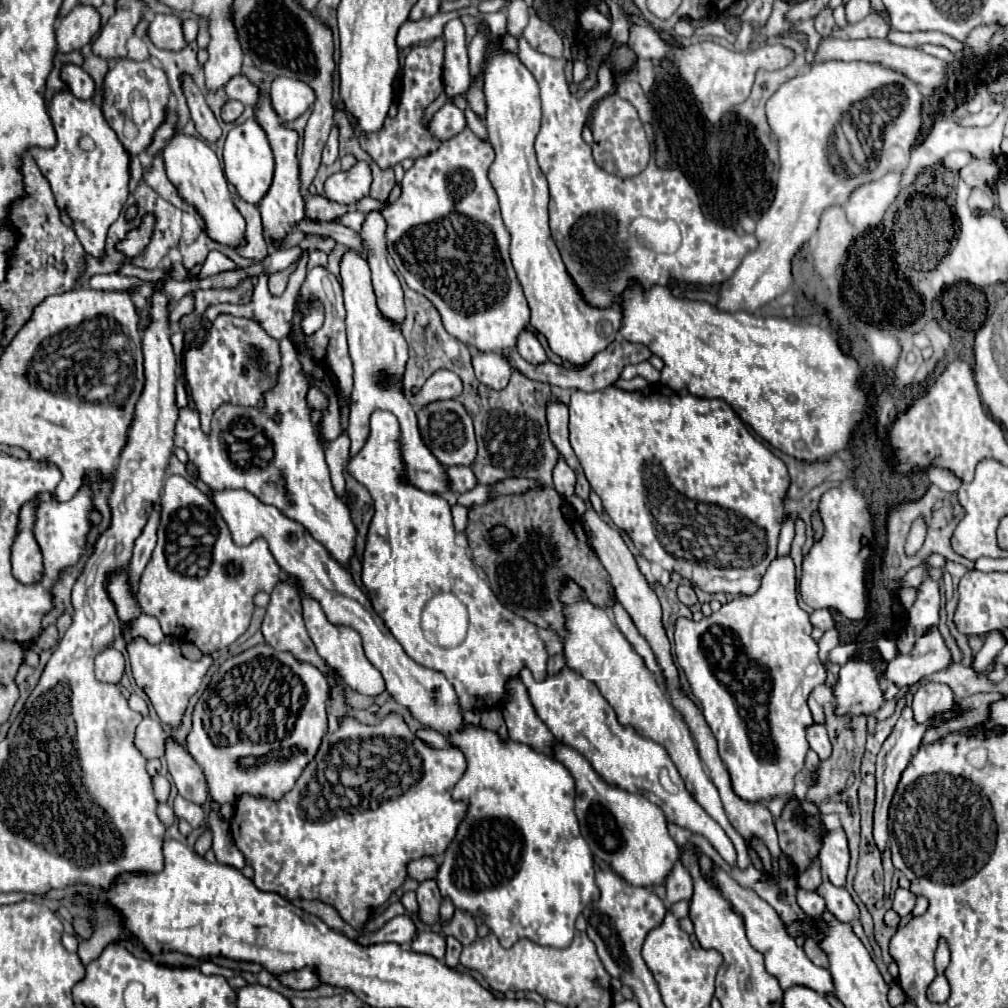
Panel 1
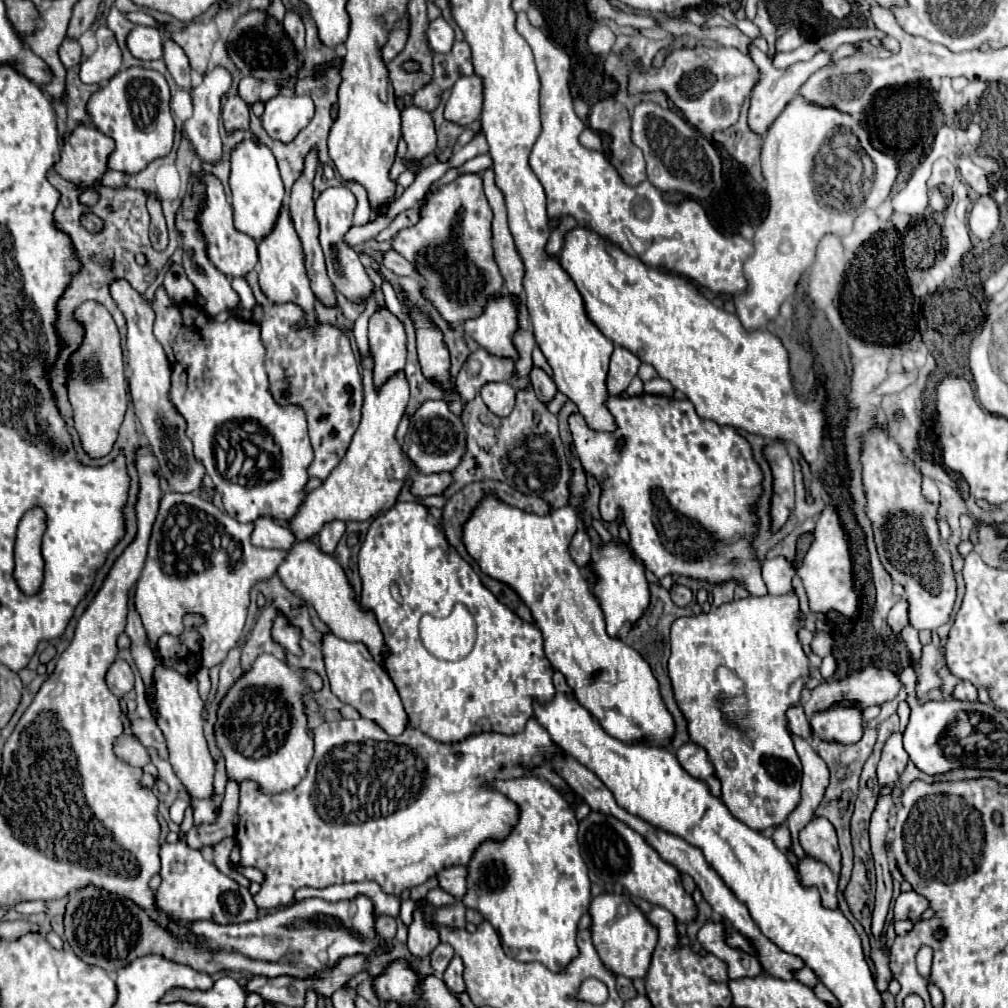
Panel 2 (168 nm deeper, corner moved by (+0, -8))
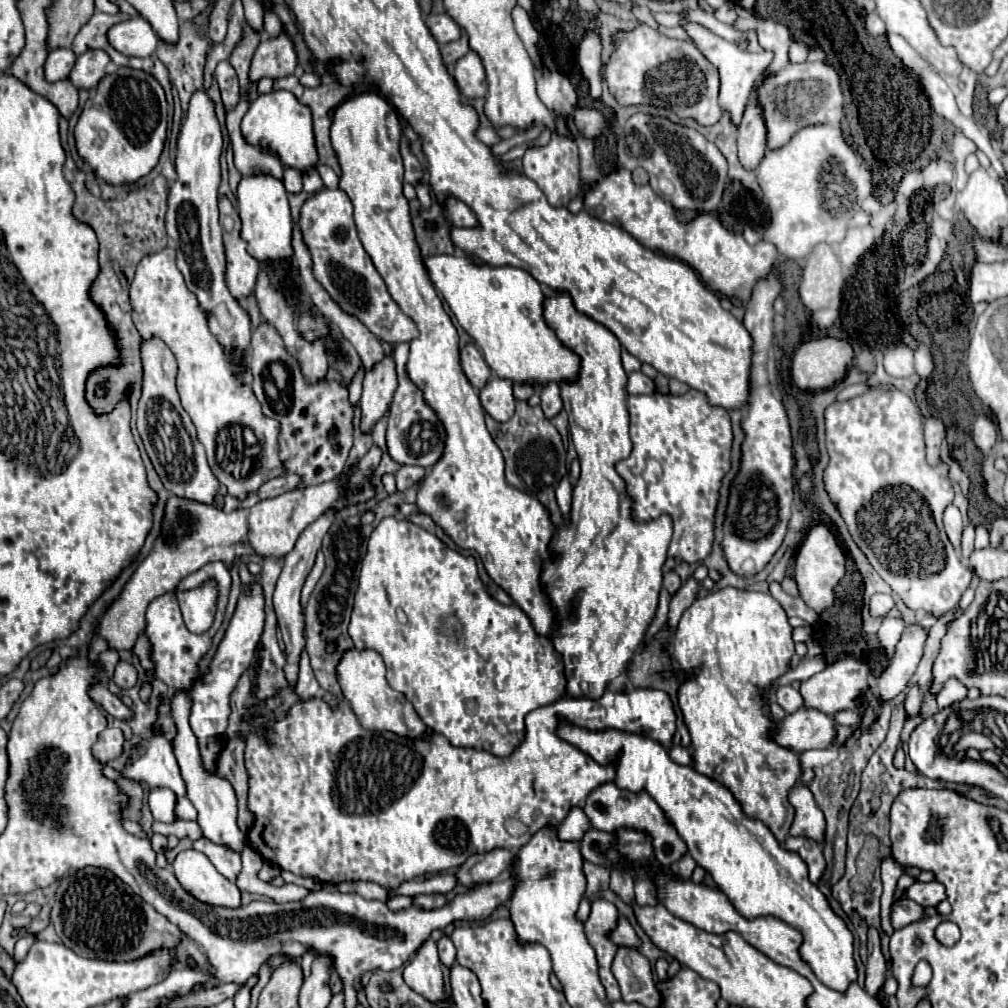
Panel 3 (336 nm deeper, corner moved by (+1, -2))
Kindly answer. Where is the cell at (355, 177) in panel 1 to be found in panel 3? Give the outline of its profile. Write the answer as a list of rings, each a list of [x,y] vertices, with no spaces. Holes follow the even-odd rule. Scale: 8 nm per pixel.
[[[328,190],[310,196],[298,220],[302,240],[312,256],[312,274],[330,294],[330,298],[350,316],[356,316],[378,340],[396,346],[400,342],[412,342],[418,336],[416,324],[398,308],[378,270],[372,264],[372,258],[364,250],[356,226],[352,220],[350,200],[342,190]]]

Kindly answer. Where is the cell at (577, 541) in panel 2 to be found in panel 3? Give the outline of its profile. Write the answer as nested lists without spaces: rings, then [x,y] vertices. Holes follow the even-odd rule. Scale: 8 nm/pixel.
[[[568,474],[562,478],[562,482],[556,488],[556,498],[558,498],[558,506],[562,510],[562,514],[570,514],[570,498],[572,498],[572,484],[568,480]]]

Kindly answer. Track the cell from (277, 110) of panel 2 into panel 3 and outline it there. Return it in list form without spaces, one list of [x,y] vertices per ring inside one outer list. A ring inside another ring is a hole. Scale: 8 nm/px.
[[[288,90],[260,94],[242,118],[242,136],[250,146],[266,148],[270,154],[276,154],[284,166],[290,166],[298,172],[308,172],[318,162],[310,108],[300,104],[298,98]]]

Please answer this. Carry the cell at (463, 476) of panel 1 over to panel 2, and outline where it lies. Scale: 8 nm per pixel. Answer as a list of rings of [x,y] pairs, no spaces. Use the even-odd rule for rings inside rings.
[[[449,472],[441,474],[415,474],[413,476],[413,494],[419,494],[421,498],[433,496],[433,494],[443,494],[453,482],[453,476]]]

